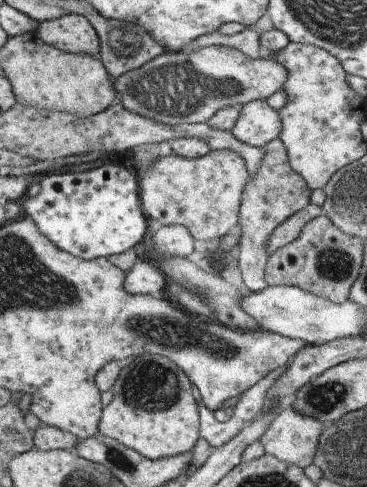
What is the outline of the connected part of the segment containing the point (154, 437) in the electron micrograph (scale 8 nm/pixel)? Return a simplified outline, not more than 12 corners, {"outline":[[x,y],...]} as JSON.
{"outline":[[160,354],[122,366],[99,433],[148,459],[199,439],[190,380]]}

